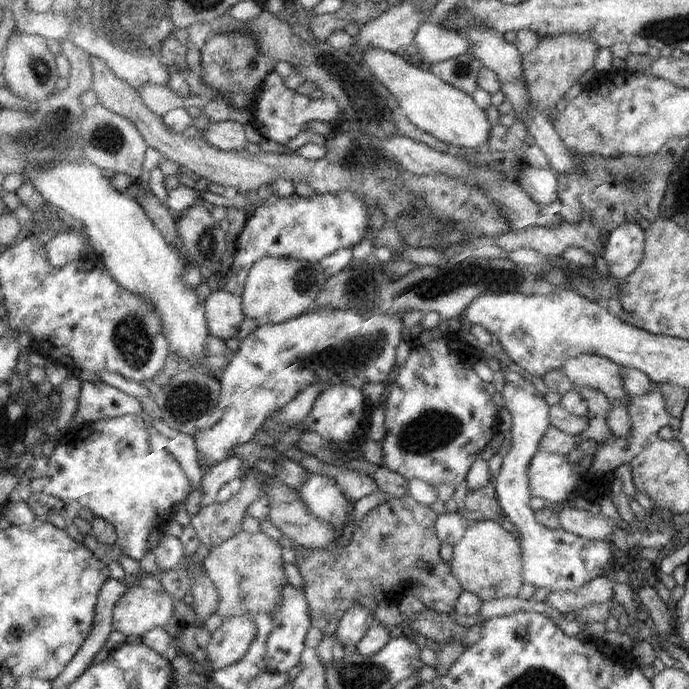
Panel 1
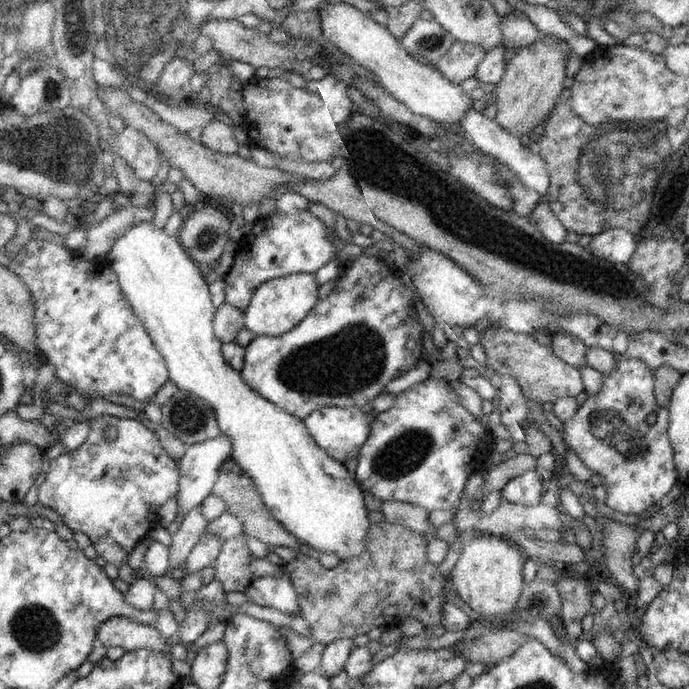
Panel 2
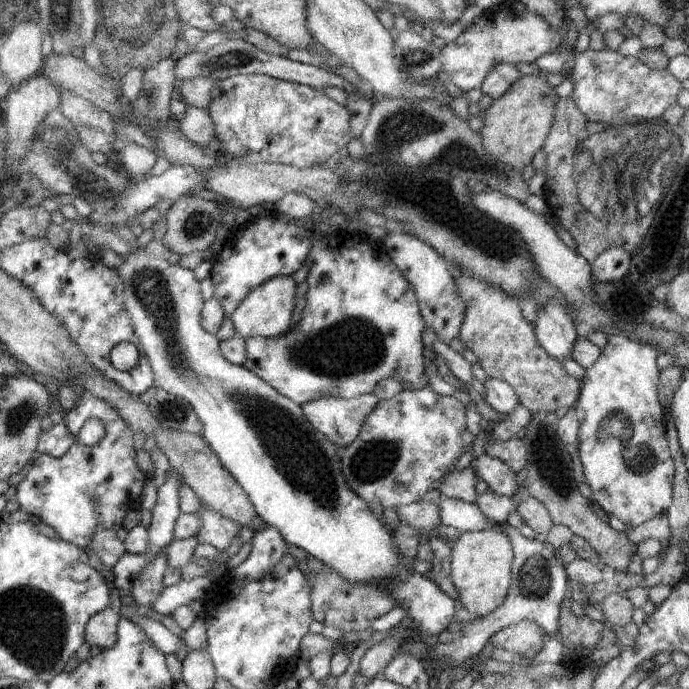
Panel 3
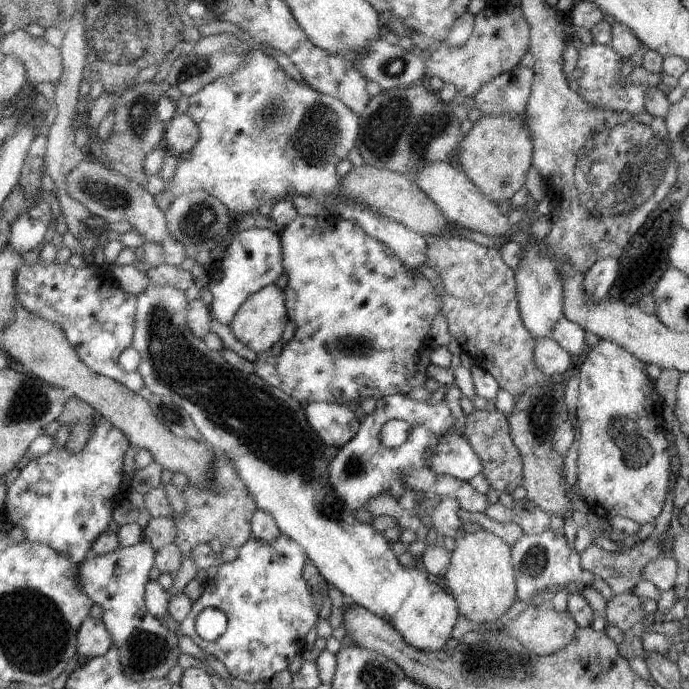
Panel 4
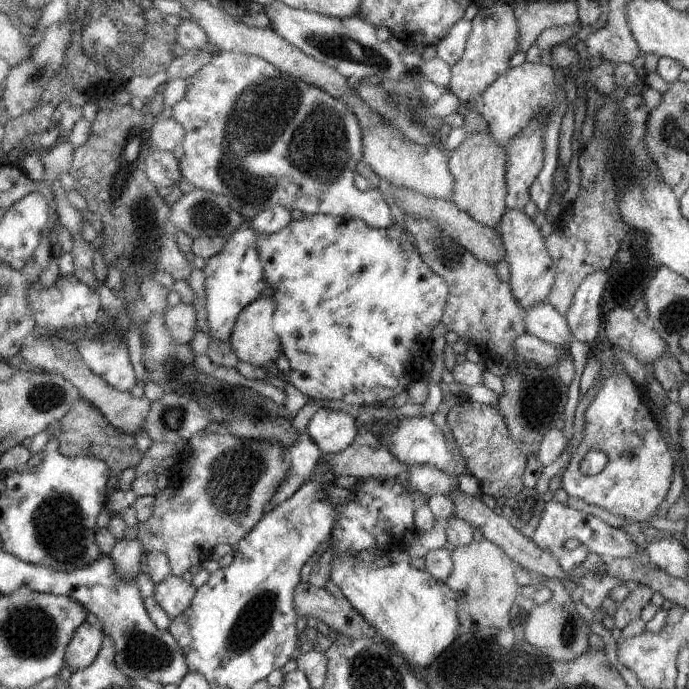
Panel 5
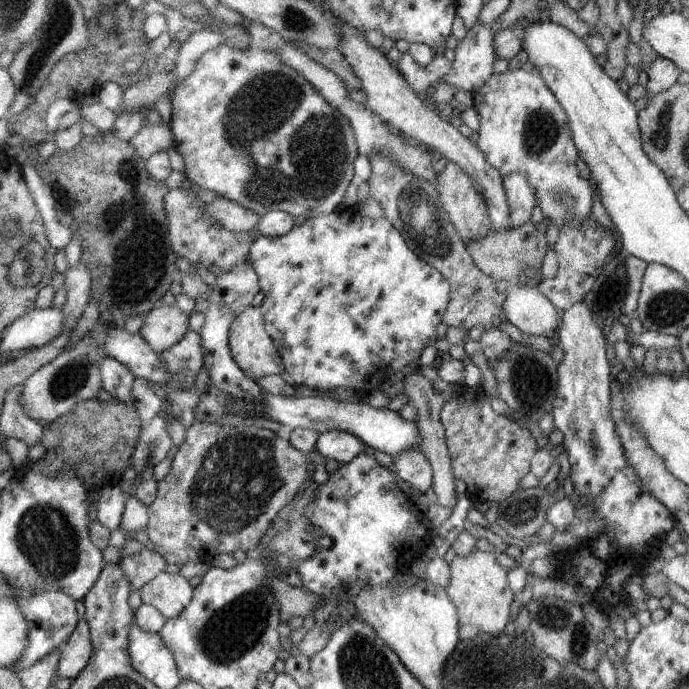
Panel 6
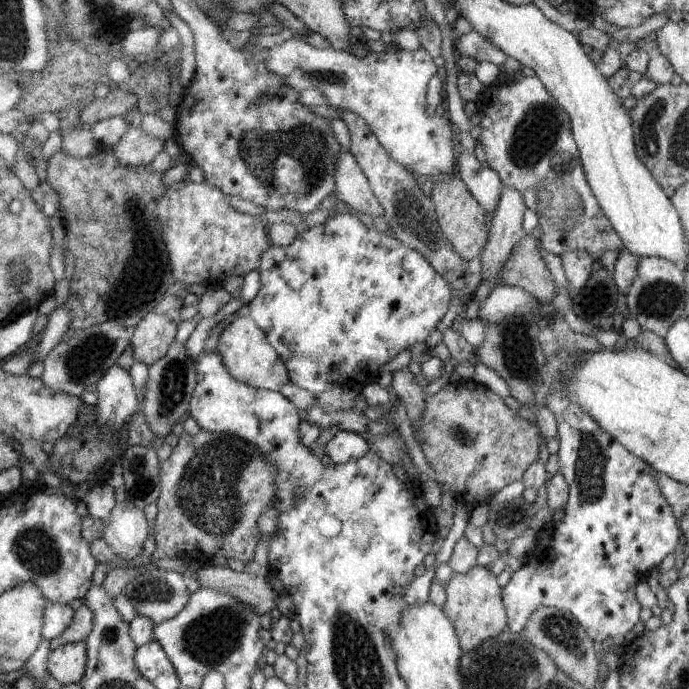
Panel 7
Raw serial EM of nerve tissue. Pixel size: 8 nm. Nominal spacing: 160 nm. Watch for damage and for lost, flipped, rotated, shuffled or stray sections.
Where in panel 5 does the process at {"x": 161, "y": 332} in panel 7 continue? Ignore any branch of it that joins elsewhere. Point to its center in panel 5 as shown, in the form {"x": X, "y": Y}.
{"x": 181, "y": 322}

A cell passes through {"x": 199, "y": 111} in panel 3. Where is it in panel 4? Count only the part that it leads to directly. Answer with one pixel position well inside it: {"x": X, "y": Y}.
{"x": 182, "y": 133}

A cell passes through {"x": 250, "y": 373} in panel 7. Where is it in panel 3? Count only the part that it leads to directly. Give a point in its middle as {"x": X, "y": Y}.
{"x": 266, "y": 313}

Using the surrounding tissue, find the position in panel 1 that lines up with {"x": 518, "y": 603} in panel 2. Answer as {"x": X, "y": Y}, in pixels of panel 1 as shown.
{"x": 519, "y": 591}

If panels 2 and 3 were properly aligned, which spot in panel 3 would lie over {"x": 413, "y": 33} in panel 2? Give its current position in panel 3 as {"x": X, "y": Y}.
{"x": 418, "y": 42}

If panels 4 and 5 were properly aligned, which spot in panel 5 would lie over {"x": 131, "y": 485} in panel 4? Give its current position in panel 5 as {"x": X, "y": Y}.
{"x": 131, "y": 485}

